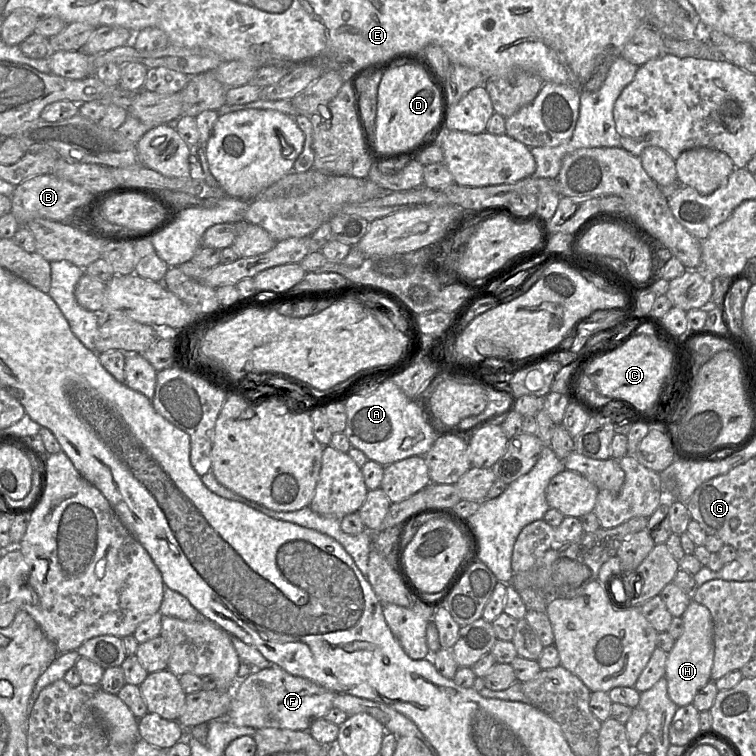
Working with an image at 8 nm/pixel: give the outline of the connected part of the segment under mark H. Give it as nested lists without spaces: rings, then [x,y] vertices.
[[[691,600],[681,618],[683,632],[668,652],[665,666],[668,696],[678,707],[691,704],[696,693],[711,680],[714,658],[713,621],[708,608]]]

